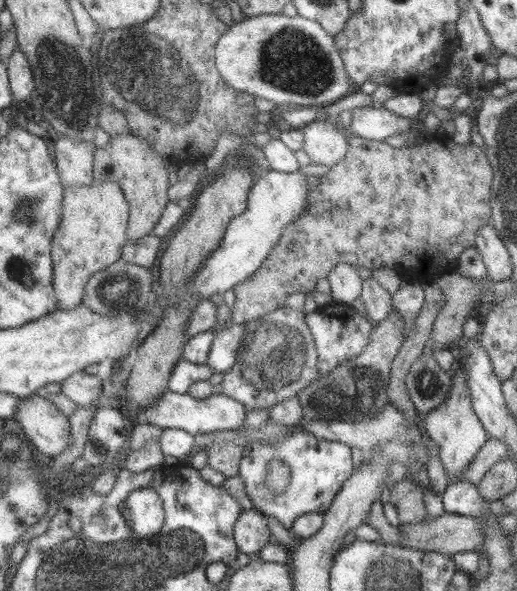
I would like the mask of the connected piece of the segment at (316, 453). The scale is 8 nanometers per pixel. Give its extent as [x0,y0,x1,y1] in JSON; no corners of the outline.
[238,426,355,530]

